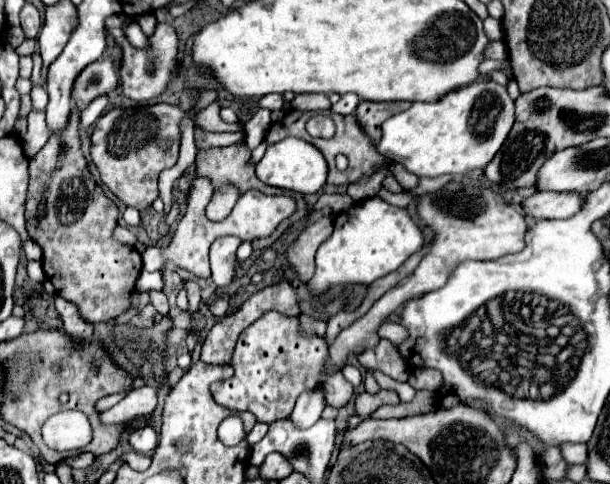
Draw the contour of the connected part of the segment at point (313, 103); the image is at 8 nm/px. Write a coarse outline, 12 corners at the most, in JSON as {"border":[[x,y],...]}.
{"border":[[296,94],[292,108],[326,110],[326,94]]}

